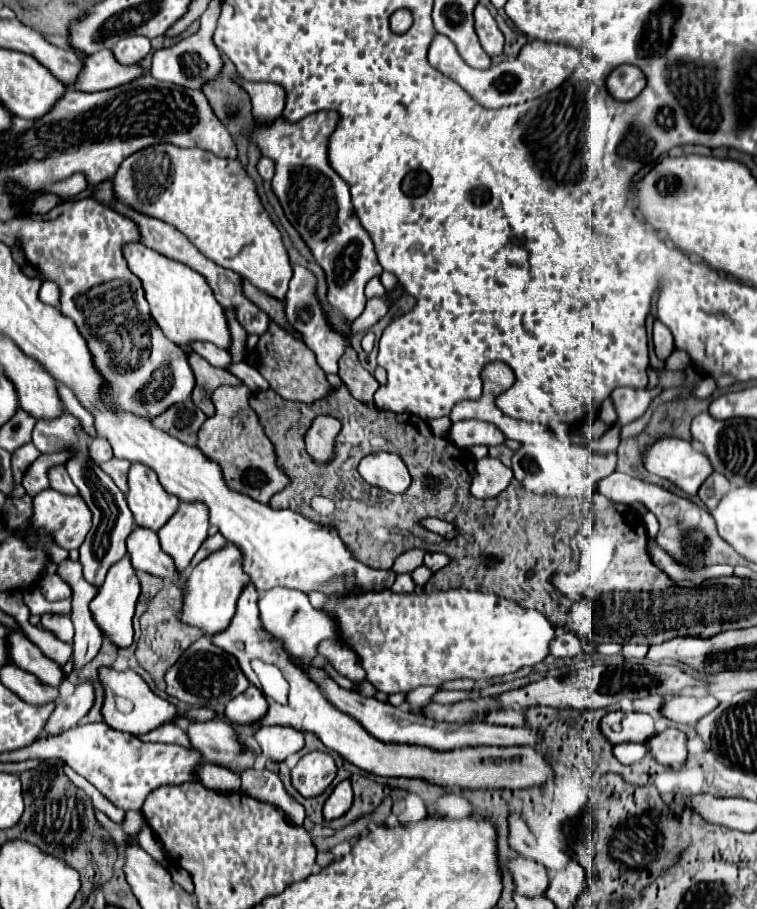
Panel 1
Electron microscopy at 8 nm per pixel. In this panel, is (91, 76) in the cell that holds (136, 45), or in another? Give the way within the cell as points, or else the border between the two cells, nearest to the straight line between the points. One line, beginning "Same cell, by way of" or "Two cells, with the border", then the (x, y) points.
Two cells, with the border (111, 49), (111, 51), (114, 53), (114, 56), (117, 56), (117, 59), (119, 59), (119, 61), (122, 64), (130, 65), (140, 63)

